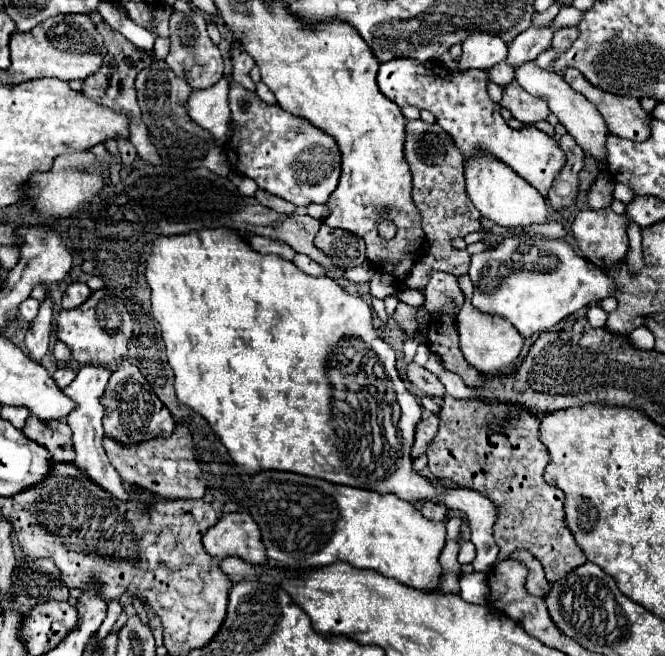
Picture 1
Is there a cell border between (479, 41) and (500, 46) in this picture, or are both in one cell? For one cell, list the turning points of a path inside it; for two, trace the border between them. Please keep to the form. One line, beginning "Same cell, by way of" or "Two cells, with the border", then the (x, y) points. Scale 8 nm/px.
Same cell, by way of (490, 48)

